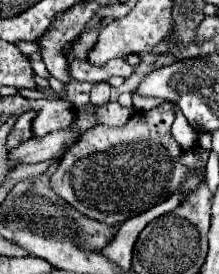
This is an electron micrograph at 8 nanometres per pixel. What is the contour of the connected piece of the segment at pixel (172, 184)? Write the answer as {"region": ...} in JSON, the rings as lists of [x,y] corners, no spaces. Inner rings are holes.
{"region":[[[165,102],[149,112],[135,112],[121,128],[91,128],[59,160],[57,172],[51,176],[53,190],[77,212],[109,226],[117,226],[159,204],[187,176],[187,170],[179,164],[179,144],[171,136],[173,120],[173,106]]]}

